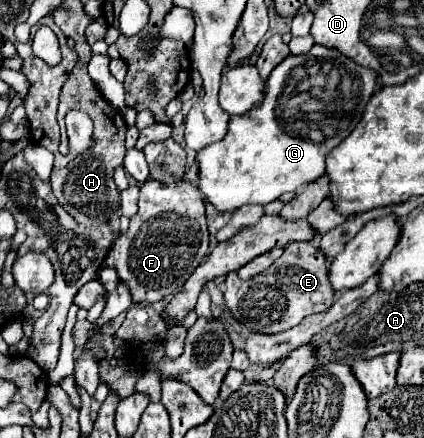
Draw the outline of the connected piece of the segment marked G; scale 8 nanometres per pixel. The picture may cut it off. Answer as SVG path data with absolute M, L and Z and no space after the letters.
M315 44L307 54L287 56L275 66L267 84L265 98L259 106L253 106L243 116L231 116L229 132L223 140L207 146L197 154L199 162L199 188L203 196L221 212L237 210L245 204L269 204L285 192L295 192L301 186L315 182L325 174L325 156L337 148L349 132L359 124L363 108L367 106L371 94L377 88L377 72L373 68L361 66L351 58L343 56L335 48Z

